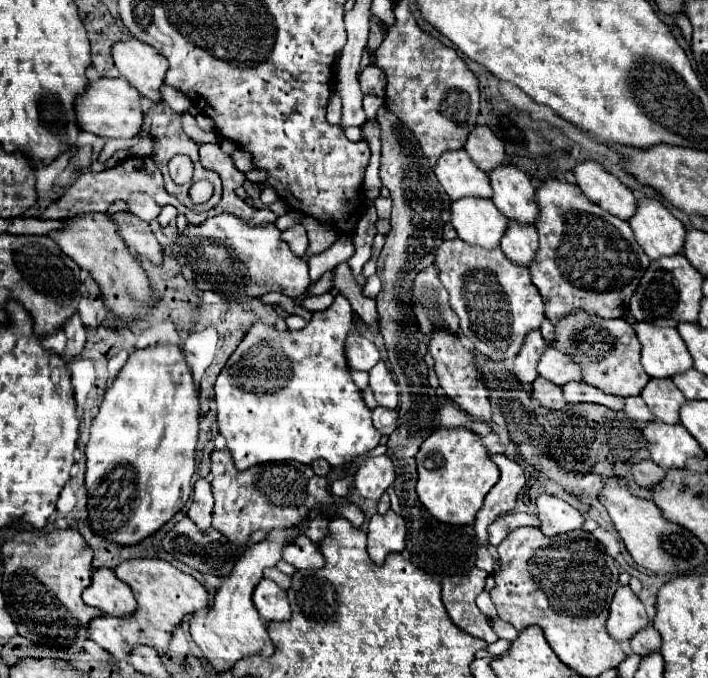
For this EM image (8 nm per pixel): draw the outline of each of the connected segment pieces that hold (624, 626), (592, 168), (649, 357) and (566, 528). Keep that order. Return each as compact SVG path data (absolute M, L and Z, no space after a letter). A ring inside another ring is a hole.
M618 587L606 621L610 637L616 641L630 641L632 635L646 629L648 623L650 619L640 599L630 591L630 587Z
M578 163L574 175L584 195L602 209L606 209L610 215L616 215L622 221L630 221L636 215L638 205L632 191L622 185L614 175L610 175L600 163Z
M634 323L642 343L642 367L654 379L670 379L692 369L692 357L676 329Z
M552 495L538 497L538 517L542 519L542 533L548 537L570 533L584 525L584 517L568 503Z

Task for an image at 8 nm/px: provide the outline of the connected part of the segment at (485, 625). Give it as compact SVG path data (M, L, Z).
M472 567L464 577L442 581L442 603L450 619L466 633L484 639L488 643L498 641L498 635L490 627L490 619L476 607L476 597L484 591L486 571Z

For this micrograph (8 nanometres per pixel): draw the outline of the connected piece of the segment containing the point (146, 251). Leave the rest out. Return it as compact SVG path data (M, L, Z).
M118 213L112 215L112 219L116 221L120 235L126 239L126 243L144 259L152 261L154 265L160 265L164 255L162 255L162 247L156 241L154 233L150 231L150 225L146 221L140 221L136 215L132 213Z

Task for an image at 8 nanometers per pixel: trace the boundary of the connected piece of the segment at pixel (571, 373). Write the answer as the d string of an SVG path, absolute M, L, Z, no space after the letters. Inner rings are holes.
M546 347L544 355L538 361L538 373L556 385L566 385L570 381L582 381L580 365L574 363L570 355L554 347Z

